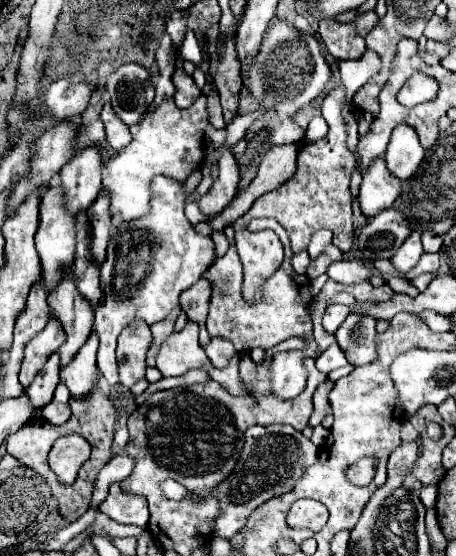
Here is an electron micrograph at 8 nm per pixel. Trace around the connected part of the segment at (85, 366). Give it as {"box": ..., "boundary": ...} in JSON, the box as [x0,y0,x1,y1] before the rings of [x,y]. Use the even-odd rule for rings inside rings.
{"box":[60,330,98,398],"boundary":[[[92,330],[84,348],[76,352],[76,356],[62,366],[60,380],[68,386],[70,394],[82,398],[96,386],[96,352],[98,352],[98,336]]]}

